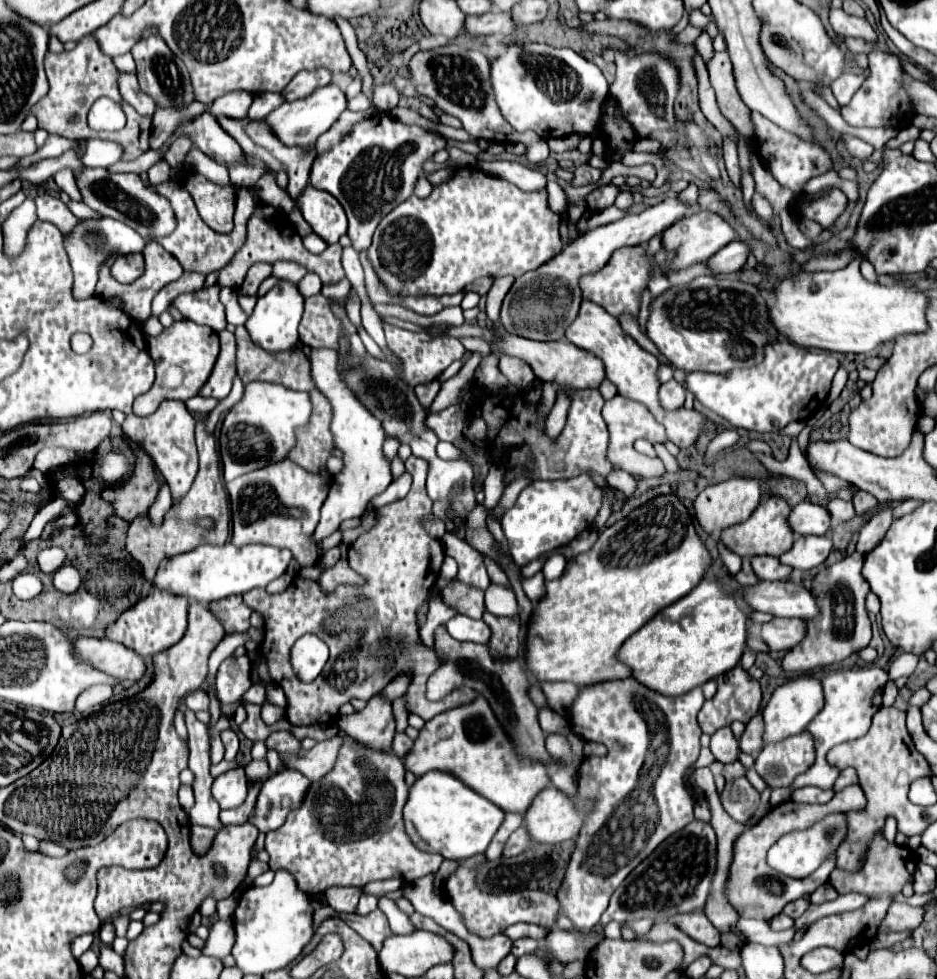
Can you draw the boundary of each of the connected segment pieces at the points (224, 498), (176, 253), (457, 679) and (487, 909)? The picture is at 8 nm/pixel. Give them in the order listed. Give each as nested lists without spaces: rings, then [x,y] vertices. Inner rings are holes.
[[[203,415],[203,419],[199,419],[196,423],[195,439],[201,463],[199,463],[199,473],[197,473],[197,477],[193,481],[191,491],[171,505],[171,509],[163,517],[161,527],[155,527],[151,523],[149,513],[137,515],[133,519],[133,523],[131,523],[131,527],[129,527],[127,551],[131,553],[131,557],[135,561],[141,563],[145,579],[155,577],[157,567],[159,567],[159,563],[163,559],[187,553],[187,551],[199,547],[199,543],[225,543],[230,535],[229,495],[225,483],[221,479],[220,456],[215,435],[207,433],[207,415]],[[203,517],[213,519],[213,527],[197,525],[197,519],[203,519]]]
[[[165,181],[165,183],[159,183],[155,187],[155,191],[159,195],[163,195],[171,203],[177,227],[175,227],[175,231],[171,235],[165,235],[165,237],[145,237],[147,243],[151,243],[151,241],[159,243],[165,251],[169,251],[173,257],[177,257],[177,261],[181,263],[183,271],[189,271],[189,273],[209,275],[211,271],[217,271],[219,267],[225,267],[233,259],[235,251],[243,245],[247,219],[251,217],[251,213],[255,209],[255,203],[257,203],[257,195],[255,195],[255,191],[251,187],[241,187],[239,189],[233,217],[234,227],[231,233],[217,233],[217,231],[207,229],[207,225],[197,215],[197,209],[195,209],[195,203],[193,203],[191,195],[187,193],[187,189],[181,183]]]
[[[439,627],[435,631],[435,647],[439,647],[439,651],[443,651],[443,655],[447,655],[447,663],[435,675],[429,677],[427,699],[439,701],[439,699],[443,699],[443,695],[447,695],[447,691],[451,691],[451,687],[459,687],[459,683],[463,683],[475,691],[483,691],[483,695],[487,695],[487,701],[491,703],[497,719],[507,727],[507,731],[511,731],[511,735],[515,735],[519,739],[519,747],[523,747],[523,751],[527,751],[527,755],[531,755],[531,759],[543,759],[543,763],[551,763],[551,757],[545,749],[545,733],[541,731],[541,727],[537,723],[537,707],[527,697],[529,675],[523,669],[521,659],[495,661],[495,659],[491,659],[487,645],[459,643],[447,635],[445,627]]]
[[[483,853],[461,861],[459,869],[445,881],[443,887],[443,893],[447,895],[455,911],[461,915],[469,933],[477,937],[491,937],[495,933],[503,933],[509,925],[519,921],[535,923],[543,927],[555,927],[555,915],[559,911],[555,895],[543,893],[540,889],[521,889],[521,891],[503,891],[503,893],[481,891],[477,885],[477,873],[481,863],[485,863]]]

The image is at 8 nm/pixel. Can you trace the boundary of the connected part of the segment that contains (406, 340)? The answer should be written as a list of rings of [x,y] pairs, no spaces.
[[[383,321],[383,329],[385,329],[385,337],[387,337],[387,345],[393,349],[393,353],[401,359],[403,363],[403,377],[411,387],[423,385],[423,383],[431,383],[433,379],[437,379],[455,359],[461,359],[461,355],[465,353],[463,343],[457,337],[447,337],[447,339],[431,339],[431,335],[427,333],[413,333],[401,327],[395,327],[387,321]]]

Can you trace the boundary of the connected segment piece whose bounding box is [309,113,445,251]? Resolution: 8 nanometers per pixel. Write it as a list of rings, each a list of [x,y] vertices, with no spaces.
[[[375,113],[359,121],[329,151],[319,153],[311,167],[309,183],[331,193],[345,209],[349,219],[347,235],[355,251],[369,249],[371,237],[379,221],[399,203],[413,195],[413,185],[421,175],[421,163],[443,149],[445,141],[423,131],[417,125],[405,125],[389,113]]]

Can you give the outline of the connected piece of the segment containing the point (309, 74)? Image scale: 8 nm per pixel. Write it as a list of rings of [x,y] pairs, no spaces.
[[[315,69],[315,71],[301,71],[297,73],[291,83],[283,89],[283,95],[287,101],[297,101],[303,99],[307,95],[311,95],[311,91],[315,91],[317,87],[325,87],[331,83],[331,71],[329,69]]]

